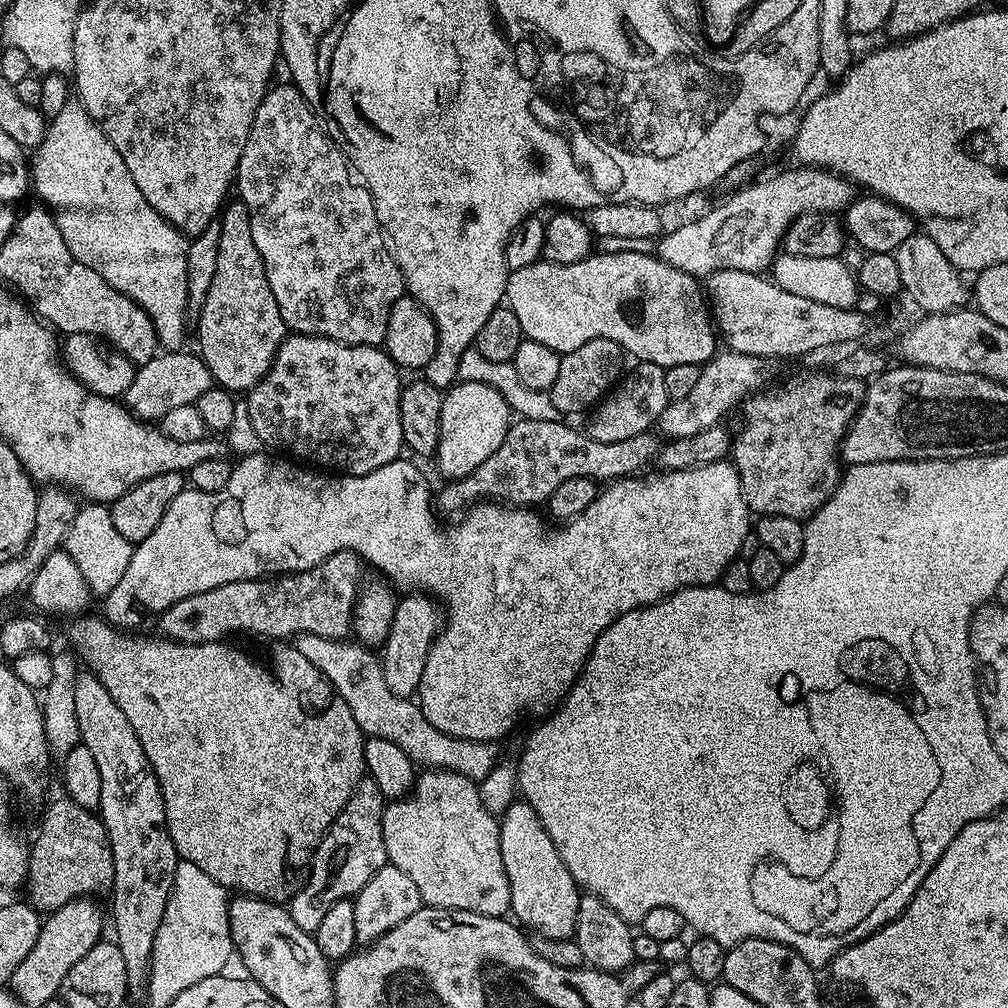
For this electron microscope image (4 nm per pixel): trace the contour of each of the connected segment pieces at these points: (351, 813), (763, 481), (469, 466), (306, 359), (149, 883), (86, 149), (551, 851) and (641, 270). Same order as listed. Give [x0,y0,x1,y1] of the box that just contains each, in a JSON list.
[[290,778,388,933],[730,374,866,521],[434,382,513,480],[247,334,405,476],[73,671,178,997],[30,98,190,350],[499,802,582,939],[506,252,718,369]]

